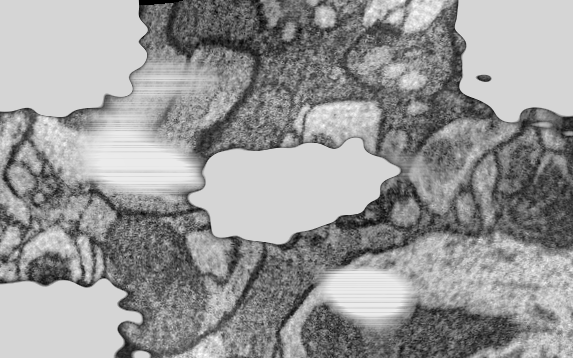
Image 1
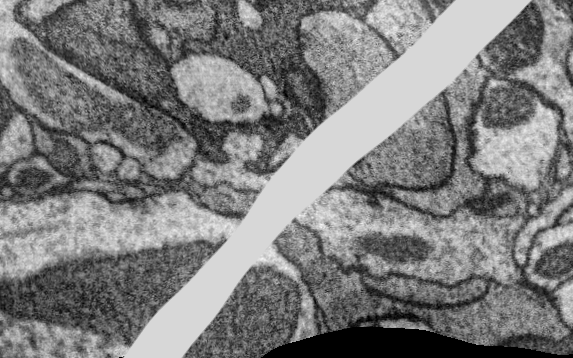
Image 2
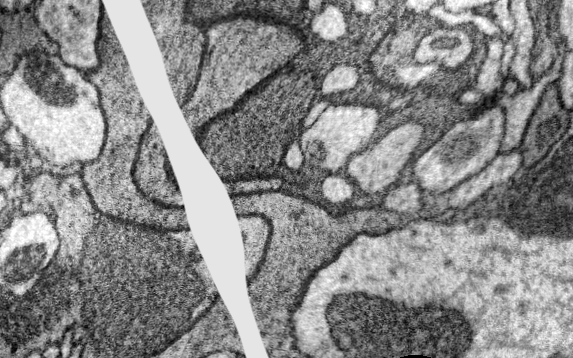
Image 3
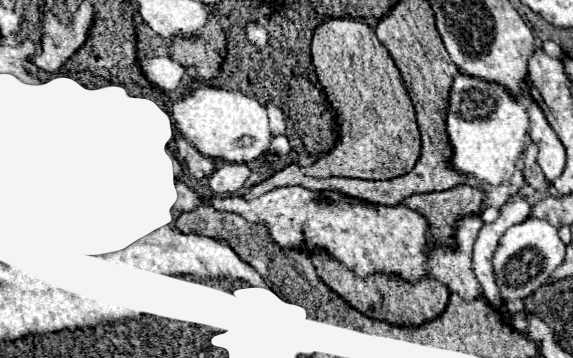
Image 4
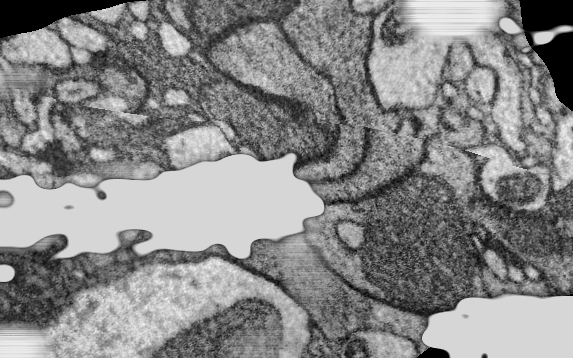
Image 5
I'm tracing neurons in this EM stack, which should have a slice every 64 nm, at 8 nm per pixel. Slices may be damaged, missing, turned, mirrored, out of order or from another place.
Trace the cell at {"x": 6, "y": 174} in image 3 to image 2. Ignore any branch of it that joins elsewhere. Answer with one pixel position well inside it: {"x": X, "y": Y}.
{"x": 524, "y": 34}

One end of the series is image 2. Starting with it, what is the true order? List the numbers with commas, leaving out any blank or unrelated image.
2, 4, 1, 5, 3

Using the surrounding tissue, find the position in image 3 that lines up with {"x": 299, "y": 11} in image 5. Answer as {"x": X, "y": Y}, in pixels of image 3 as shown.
{"x": 184, "y": 33}

